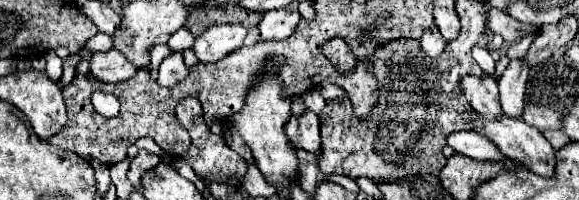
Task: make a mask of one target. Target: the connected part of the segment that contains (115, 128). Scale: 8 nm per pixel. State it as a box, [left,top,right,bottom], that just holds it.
[48,68,190,164]

